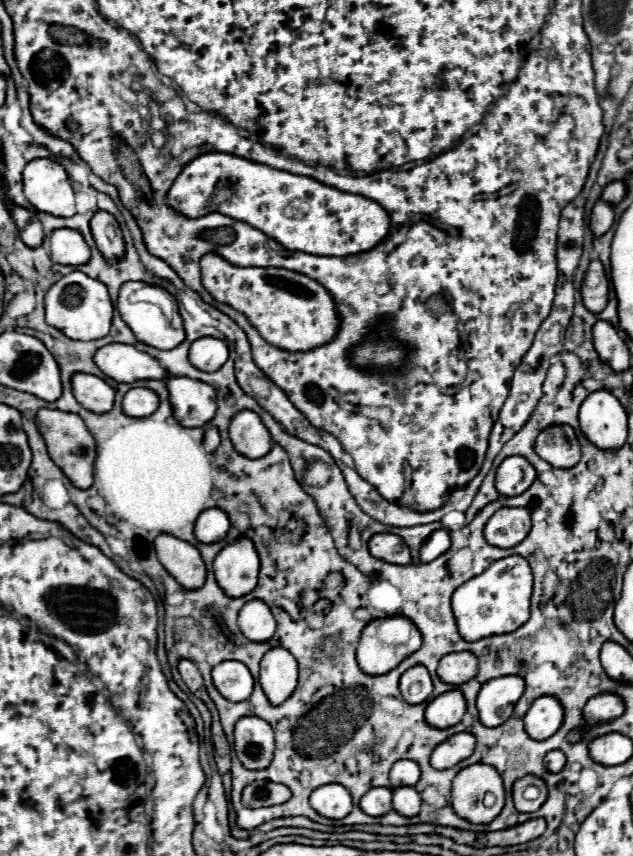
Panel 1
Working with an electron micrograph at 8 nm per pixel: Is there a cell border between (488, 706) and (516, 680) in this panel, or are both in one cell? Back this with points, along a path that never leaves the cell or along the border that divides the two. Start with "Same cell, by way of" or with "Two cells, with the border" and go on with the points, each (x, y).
Same cell, by way of (503, 696)

